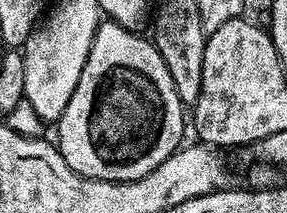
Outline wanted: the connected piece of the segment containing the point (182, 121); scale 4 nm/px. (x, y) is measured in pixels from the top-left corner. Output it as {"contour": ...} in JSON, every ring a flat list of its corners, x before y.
{"contour":[[102,21,95,31,87,63,67,108,56,122,56,146,64,161,76,173,89,179,127,183,156,169,169,155,183,146,182,134,188,131,188,119,182,116,184,105,172,85,172,73,153,42,139,32,129,31,111,21]]}

